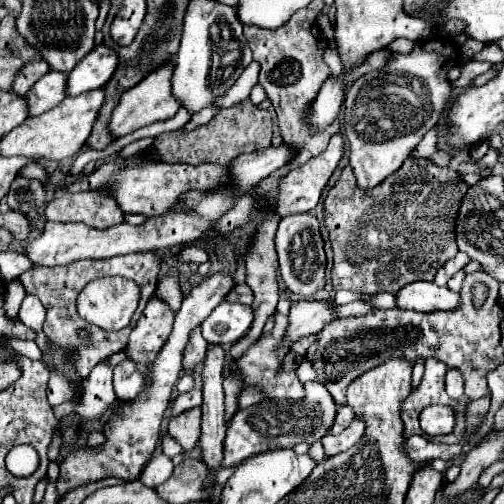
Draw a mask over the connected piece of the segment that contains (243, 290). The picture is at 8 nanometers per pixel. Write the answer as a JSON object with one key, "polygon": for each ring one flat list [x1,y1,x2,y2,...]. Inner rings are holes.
{"polygon":[[236,285,234,291,230,291,228,301,234,301,234,303,252,303,254,301,252,289,248,285]]}

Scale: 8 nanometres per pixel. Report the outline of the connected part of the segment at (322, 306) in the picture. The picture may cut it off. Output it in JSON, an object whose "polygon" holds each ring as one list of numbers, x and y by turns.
{"polygon":[[292,301,288,329,286,329,282,347,290,349,292,343,296,343,298,339,310,333,318,333,332,319,334,315,330,313,328,303,324,301]]}

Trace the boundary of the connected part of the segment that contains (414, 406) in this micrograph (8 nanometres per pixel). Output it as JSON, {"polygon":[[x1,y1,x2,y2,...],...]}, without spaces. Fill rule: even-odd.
{"polygon":[[428,359,424,365,426,365,426,371,424,371,420,387,408,395,408,401,404,399,402,419,404,419,404,435,406,437,424,435,424,431,420,429,420,423,418,423,418,415,426,405,432,405,432,403,454,405,456,403,444,391,444,377,446,377,444,363,440,363,436,359]]}

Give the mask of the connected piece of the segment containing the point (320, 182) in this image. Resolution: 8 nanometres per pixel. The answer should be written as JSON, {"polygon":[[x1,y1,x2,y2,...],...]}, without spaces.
{"polygon":[[334,133,324,153,312,157,310,163,298,167,296,171,292,171,292,175,284,177,284,183,280,183,278,211,282,215,288,215,288,211,300,213,312,211,318,205,322,191,328,185,332,173,336,171,342,155,344,155,342,133]]}

